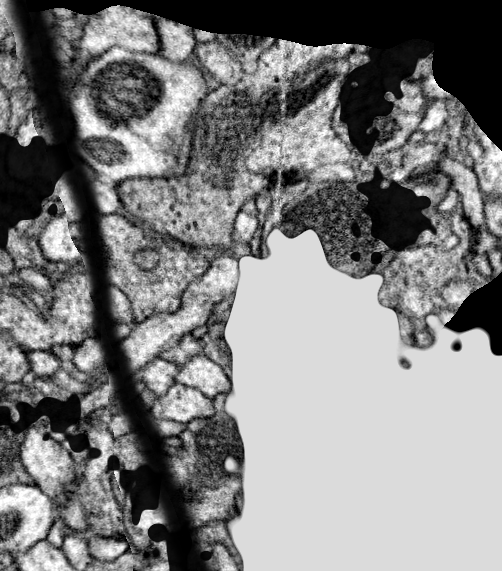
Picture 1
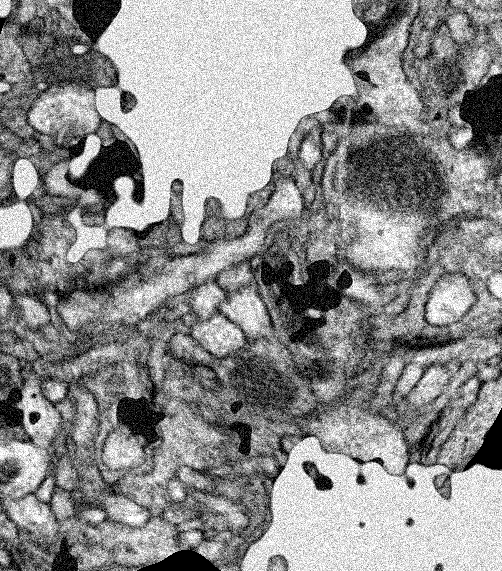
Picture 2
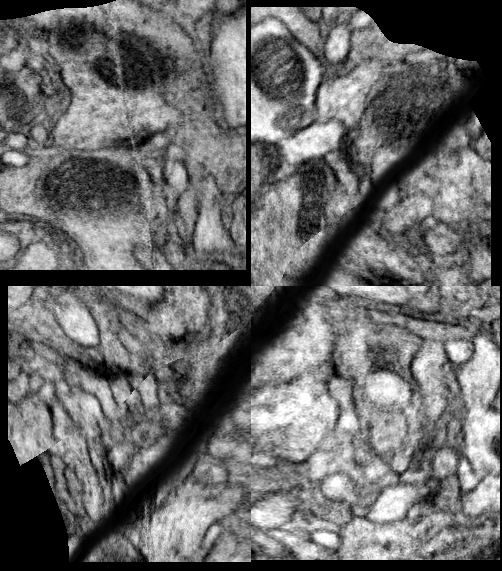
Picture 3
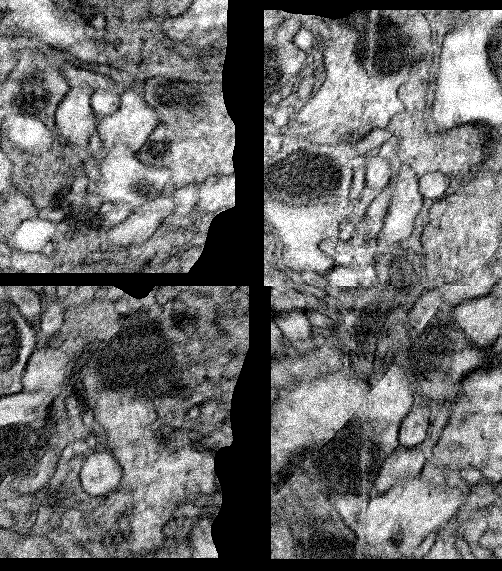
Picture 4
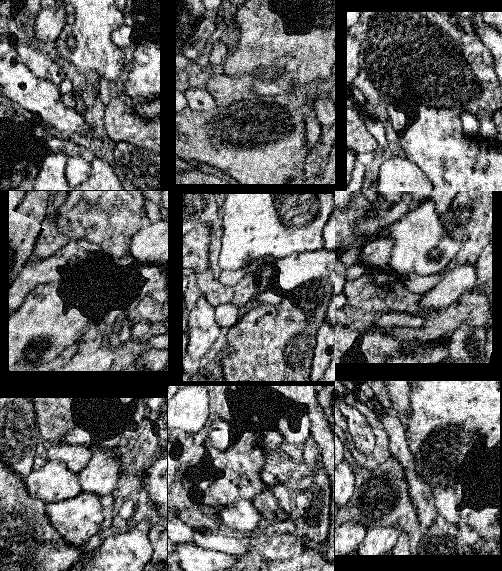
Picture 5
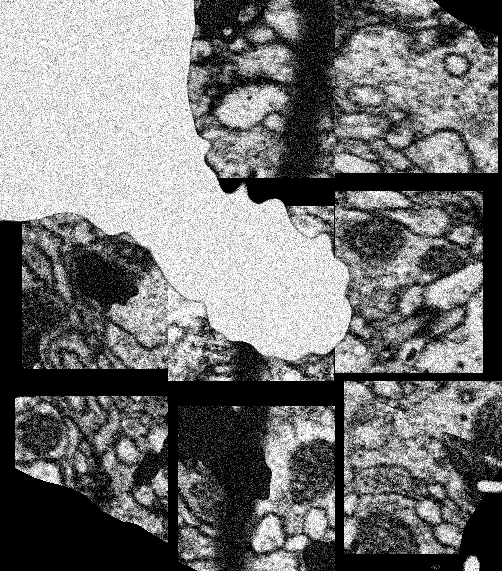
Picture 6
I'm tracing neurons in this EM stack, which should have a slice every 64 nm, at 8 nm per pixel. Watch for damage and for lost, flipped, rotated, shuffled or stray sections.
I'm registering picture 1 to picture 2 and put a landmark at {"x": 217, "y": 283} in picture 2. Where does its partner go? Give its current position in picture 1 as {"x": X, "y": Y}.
{"x": 162, "y": 356}

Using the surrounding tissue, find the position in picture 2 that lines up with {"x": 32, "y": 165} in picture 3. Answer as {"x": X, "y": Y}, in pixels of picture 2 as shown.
{"x": 446, "y": 147}

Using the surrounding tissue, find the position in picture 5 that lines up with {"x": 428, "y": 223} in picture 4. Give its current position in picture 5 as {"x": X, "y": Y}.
{"x": 225, "y": 347}

